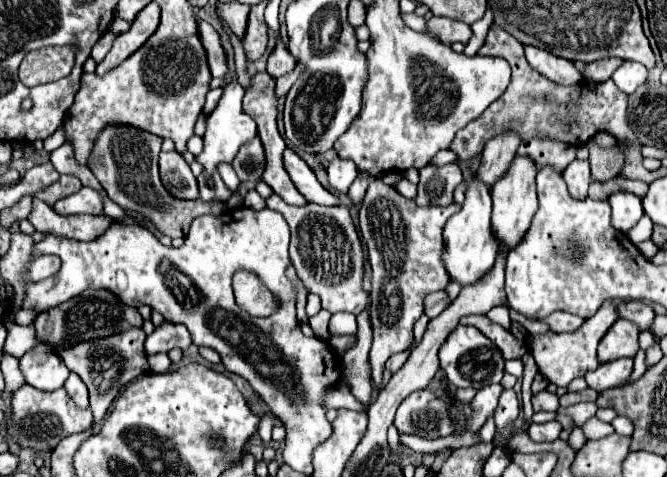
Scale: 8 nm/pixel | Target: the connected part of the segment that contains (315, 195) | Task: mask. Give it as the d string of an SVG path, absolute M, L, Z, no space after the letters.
M286 148L286 152L284 152L284 166L286 166L294 186L300 190L300 194L308 202L318 202L324 206L338 206L340 204L340 200L318 182L312 168L290 148Z

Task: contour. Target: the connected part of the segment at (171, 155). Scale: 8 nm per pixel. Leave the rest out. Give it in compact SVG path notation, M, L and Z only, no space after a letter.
M160 152L160 178L172 196L184 200L198 198L196 176L178 152Z

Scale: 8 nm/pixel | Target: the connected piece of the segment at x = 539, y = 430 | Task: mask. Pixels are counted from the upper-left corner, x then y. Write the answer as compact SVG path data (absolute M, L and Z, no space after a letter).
M552 420L552 422L546 422L546 424L530 424L528 428L528 436L534 440L534 442L554 442L562 432L562 424Z

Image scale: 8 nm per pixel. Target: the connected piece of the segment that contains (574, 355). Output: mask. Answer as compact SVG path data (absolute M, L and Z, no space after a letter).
M616 300L604 302L600 306L600 310L584 320L584 324L574 330L574 332L566 332L566 334L554 334L554 332L544 332L544 334L528 334L526 336L526 344L538 364L538 370L542 376L546 376L550 382L554 382L556 386L568 386L576 376L584 376L590 370L598 368L598 356L596 356L596 348L598 342L602 340L602 336L610 330L610 326L618 320L618 304Z

